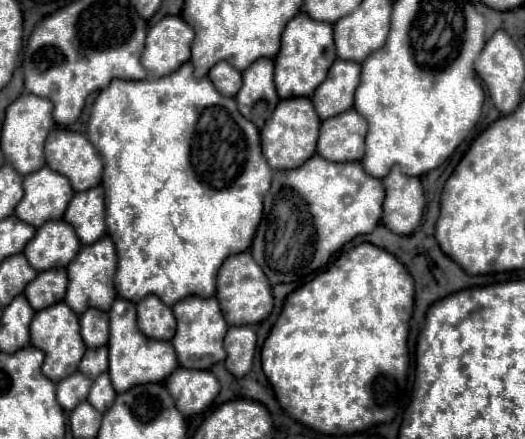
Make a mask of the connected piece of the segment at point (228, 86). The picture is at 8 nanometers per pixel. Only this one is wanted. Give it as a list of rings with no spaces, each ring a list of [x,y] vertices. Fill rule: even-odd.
[[[226,61],[216,63],[210,73],[208,79],[212,81],[212,85],[216,85],[216,89],[220,93],[224,93],[226,97],[234,97],[240,91],[242,85],[242,73],[236,71],[232,65],[228,65]]]

